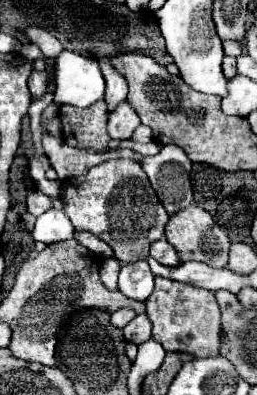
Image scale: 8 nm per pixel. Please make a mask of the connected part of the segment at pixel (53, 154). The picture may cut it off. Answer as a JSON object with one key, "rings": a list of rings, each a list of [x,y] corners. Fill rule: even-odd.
{"rings":[[[50,103],[42,113],[42,149],[44,149],[50,165],[58,173],[60,181],[86,173],[90,167],[110,159],[110,155],[130,157],[134,161],[142,161],[142,155],[132,151],[132,149],[114,149],[114,151],[96,153],[96,151],[90,151],[90,149],[78,149],[78,147],[68,145],[62,137],[54,137],[46,131],[46,123],[44,122],[56,117],[56,115],[58,115],[58,105],[56,103]]]}

